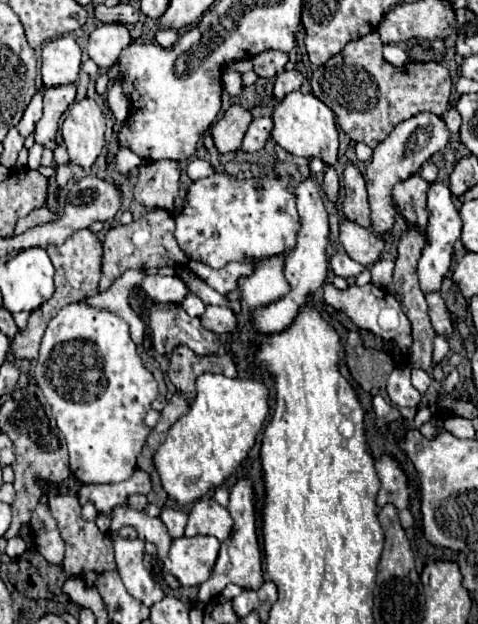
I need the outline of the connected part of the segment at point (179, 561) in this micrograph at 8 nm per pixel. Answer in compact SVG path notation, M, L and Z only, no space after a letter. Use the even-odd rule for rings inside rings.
M199 535L175 539L165 559L165 571L183 587L197 587L209 577L217 561L217 553L219 541L215 537Z

